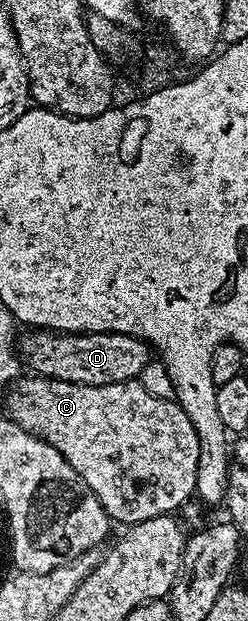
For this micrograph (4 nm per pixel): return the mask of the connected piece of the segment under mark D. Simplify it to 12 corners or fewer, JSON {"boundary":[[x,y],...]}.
{"boundary":[[35,329],[32,372],[70,383],[139,379],[153,351],[112,331]]}

